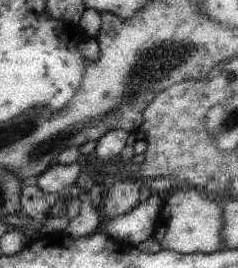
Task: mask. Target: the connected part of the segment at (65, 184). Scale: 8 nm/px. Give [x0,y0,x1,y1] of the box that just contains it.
[37,162,80,196]

